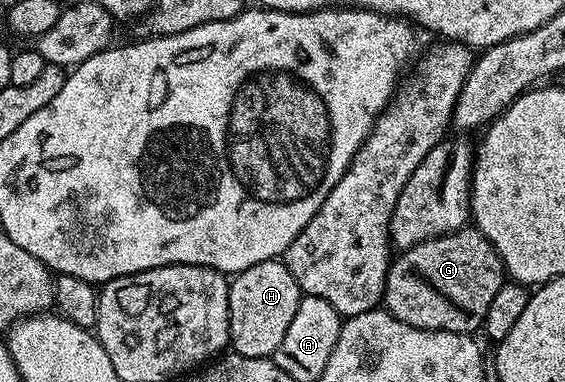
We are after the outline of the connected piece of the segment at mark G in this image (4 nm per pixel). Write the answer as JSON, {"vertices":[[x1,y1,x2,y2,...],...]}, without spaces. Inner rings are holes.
{"vertices":[[462,229,400,252,389,265,383,307,415,329,467,335,482,328,487,308,504,282,504,267,494,247,480,231]]}

